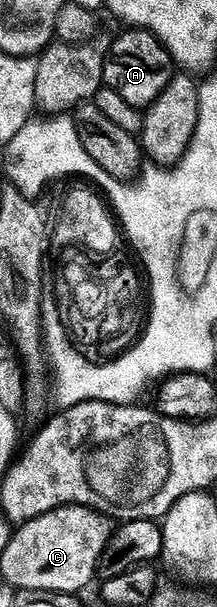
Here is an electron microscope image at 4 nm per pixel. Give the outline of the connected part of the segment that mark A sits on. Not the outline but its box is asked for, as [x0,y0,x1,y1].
[102,30,172,110]

